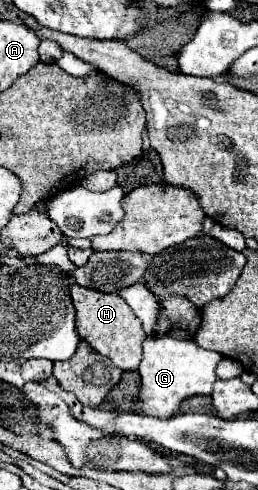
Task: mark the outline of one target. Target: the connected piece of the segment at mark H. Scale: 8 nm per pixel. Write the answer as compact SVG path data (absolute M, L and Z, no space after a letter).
M70 284L70 296L76 308L76 328L78 334L92 350L110 358L120 370L138 370L142 358L142 342L146 338L142 322L134 316L130 306L118 294L104 294L92 288Z

